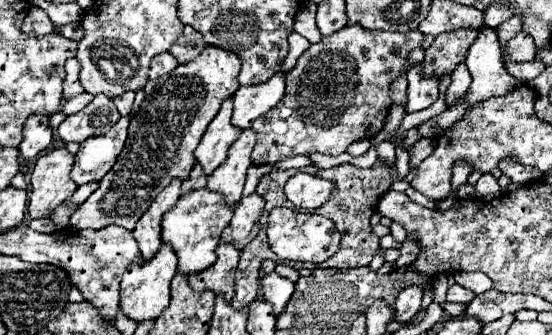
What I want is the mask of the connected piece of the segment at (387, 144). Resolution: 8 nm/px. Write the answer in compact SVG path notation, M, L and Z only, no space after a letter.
M383 141L381 145L377 145L377 155L385 161L395 161L395 145L391 141Z

